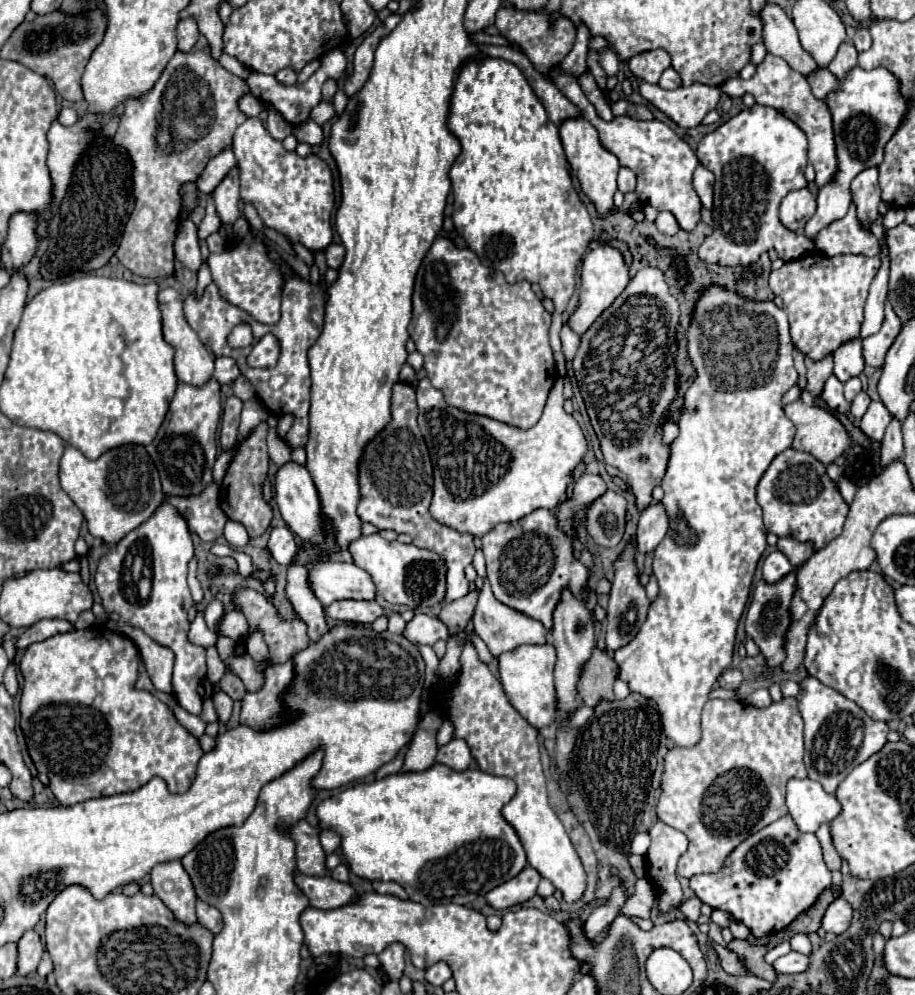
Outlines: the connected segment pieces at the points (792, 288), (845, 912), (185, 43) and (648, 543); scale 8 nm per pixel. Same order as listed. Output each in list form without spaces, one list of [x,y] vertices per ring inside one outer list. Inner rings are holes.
[[[813,250],[807,256],[785,262],[783,268],[771,272],[769,288],[783,298],[783,310],[791,324],[791,340],[799,352],[819,360],[835,352],[843,342],[859,336],[867,290],[879,264],[879,256],[869,258],[847,254],[827,258]]]
[[[839,896],[839,898],[829,906],[829,910],[825,912],[821,926],[823,926],[825,932],[843,934],[843,932],[849,928],[851,916],[853,916],[853,908],[849,906],[849,902],[845,902],[843,896]]]
[[[183,18],[177,24],[177,40],[179,40],[179,50],[189,52],[199,38],[199,28],[195,18]]]
[[[661,504],[647,506],[637,526],[637,550],[643,554],[655,550],[657,544],[663,540],[667,528],[669,528],[669,518],[665,508]]]

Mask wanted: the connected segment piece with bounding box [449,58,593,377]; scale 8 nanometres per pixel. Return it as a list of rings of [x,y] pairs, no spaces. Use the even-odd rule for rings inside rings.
[[[501,58],[471,60],[461,68],[451,100],[449,130],[461,142],[461,154],[449,170],[451,190],[455,196],[455,230],[459,236],[465,238],[467,246],[479,256],[479,260],[485,266],[503,272],[509,284],[521,280],[527,280],[529,284],[539,284],[545,298],[553,300],[555,310],[552,314],[549,340],[557,374],[563,377],[566,373],[566,360],[559,336],[563,327],[562,313],[571,294],[575,292],[575,272],[593,236],[593,222],[573,188],[565,152],[559,140],[559,130],[549,120],[543,104],[533,94],[523,72],[515,64]]]

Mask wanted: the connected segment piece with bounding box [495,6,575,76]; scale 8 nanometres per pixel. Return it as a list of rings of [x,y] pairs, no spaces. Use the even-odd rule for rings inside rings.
[[[509,6],[509,8],[499,8],[495,26],[499,34],[509,40],[509,44],[515,44],[525,52],[535,70],[543,76],[547,76],[551,68],[557,68],[563,62],[563,58],[569,54],[575,42],[575,24],[565,16],[559,16],[553,22],[545,12],[525,12]]]

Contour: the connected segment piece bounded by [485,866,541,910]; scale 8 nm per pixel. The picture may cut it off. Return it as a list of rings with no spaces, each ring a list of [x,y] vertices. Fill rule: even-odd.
[[[527,866],[525,870],[521,870],[521,874],[517,874],[517,878],[493,888],[485,898],[495,910],[507,910],[511,906],[531,900],[535,896],[539,880],[541,874],[535,868]]]

